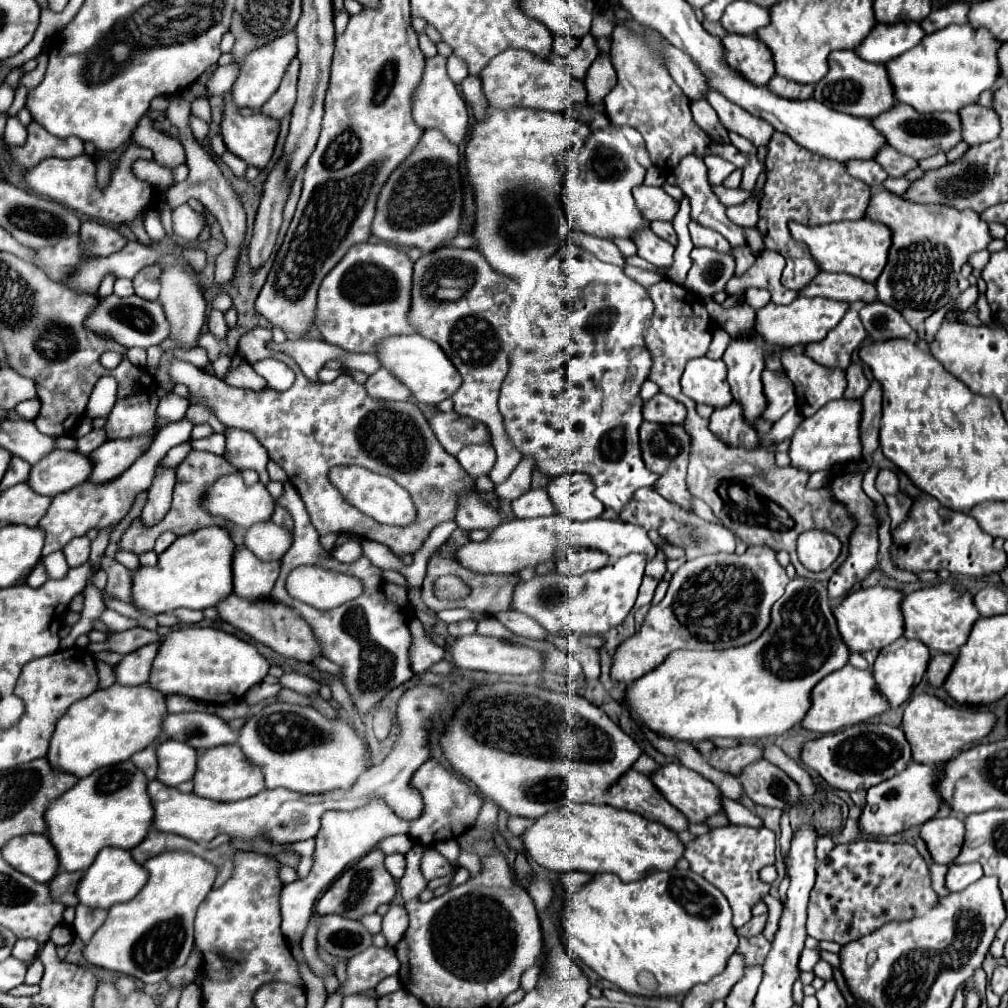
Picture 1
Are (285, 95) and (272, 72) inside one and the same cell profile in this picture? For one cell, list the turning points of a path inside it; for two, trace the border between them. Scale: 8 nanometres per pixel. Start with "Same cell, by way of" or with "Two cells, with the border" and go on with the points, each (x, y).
Two cells, with the border (260, 112), (261, 107), (265, 105), (279, 88), (291, 61), (297, 56)

